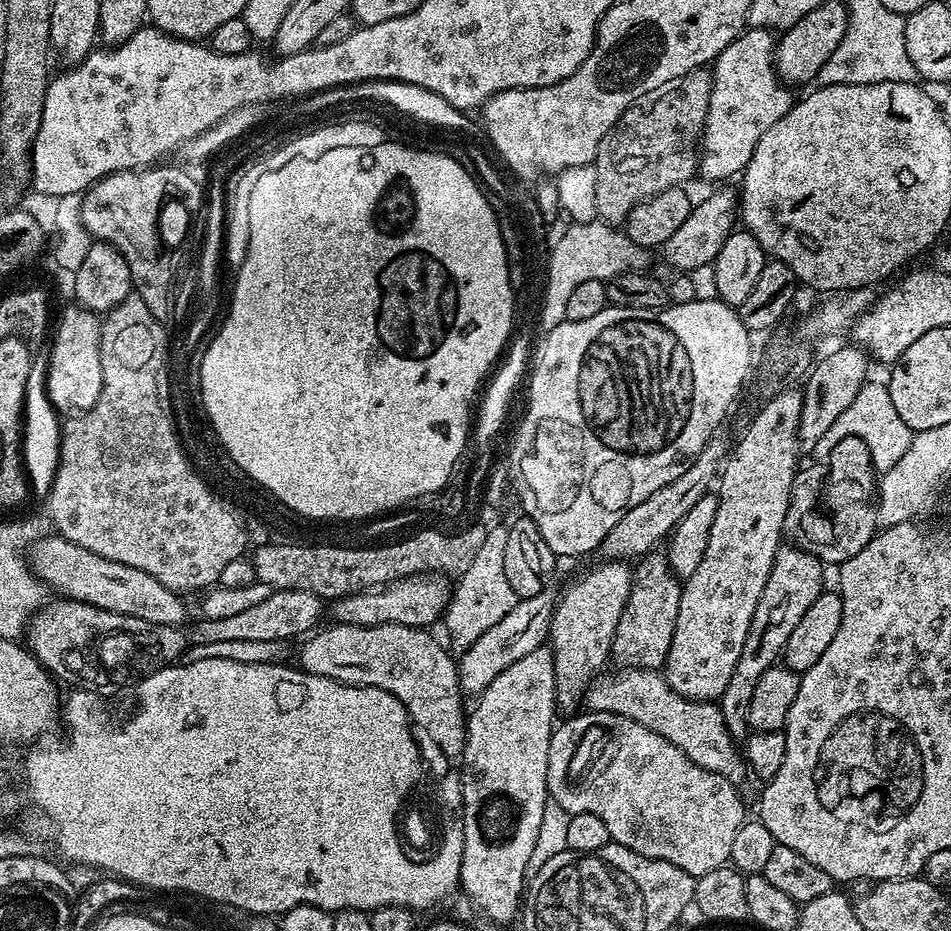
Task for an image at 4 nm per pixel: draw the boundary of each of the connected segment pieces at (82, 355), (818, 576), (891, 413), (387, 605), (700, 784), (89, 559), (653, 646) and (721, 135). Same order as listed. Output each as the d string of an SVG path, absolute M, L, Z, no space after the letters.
M71 306L60 316L60 321L55 321L54 336L51 341L52 360L48 368L48 398L56 411L60 414L79 414L92 408L98 402L98 394L102 394L102 358L100 357L100 326L101 317L86 308Z
M781 546L776 552L770 578L766 578L766 590L762 590L762 598L758 598L742 654L738 654L738 666L734 666L734 674L730 682L726 682L726 690L722 690L718 697L722 718L726 718L726 730L730 730L733 740L747 741L750 735L750 698L754 698L754 686L758 686L758 678L762 678L762 674L766 674L766 670L781 659L790 634L794 634L794 626L802 622L802 614L810 610L814 598L825 591L824 571L825 565L817 556L811 556L795 546Z
M866 382L862 386L862 390L858 390L858 398L854 398L850 402L850 406L846 406L846 410L842 410L840 417L834 418L834 426L830 426L830 430L826 430L826 435L819 440L818 446L814 446L811 455L817 461L825 460L830 454L830 450L834 450L834 446L838 446L838 442L842 442L842 438L851 436L857 436L862 438L862 442L866 442L866 446L870 450L873 469L880 474L890 470L890 466L894 466L894 462L898 462L898 458L902 458L902 454L906 454L906 449L910 446L914 435L912 428L906 426L906 422L902 422L887 387L883 383L872 383Z
M439 574L411 576L405 580L396 580L371 592L355 592L342 596L330 604L331 619L337 624L350 626L382 626L383 624L401 624L411 628L427 629L428 624L439 621L449 604L450 584Z
M577 715L568 718L565 724L557 723L552 730L550 754L548 755L548 795L550 800L557 803L569 816L578 814L598 814L602 822L606 822L606 830L610 830L610 841L621 844L646 858L654 858L662 862L670 862L670 866L678 866L686 870L686 874L699 877L710 874L710 870L725 867L731 861L730 842L734 842L734 834L746 822L744 804L740 801L737 785L731 784L725 776L714 774L686 758L678 746L666 742L662 734L654 730L646 730L646 726L632 723L623 730L618 730L620 756L612 760L612 768L592 780L592 784L584 784L584 788L572 788L568 785L566 774L570 767L574 736L580 736L582 726L590 726L594 715Z
M41 535L26 552L28 567L51 591L53 588L56 594L69 600L92 604L95 608L130 618L142 618L142 622L158 626L180 626L185 623L181 593L162 586L162 582L158 582L158 578L150 578L146 570L134 570L134 566L110 562L110 558L102 558L62 535L51 535Z
M656 550L649 552L637 563L640 565L635 565L630 598L626 610L622 610L622 618L618 618L611 659L624 668L663 669L674 638L682 584L672 575L667 555L658 553Z
M745 27L740 35L718 54L711 65L712 89L710 90L710 106L706 110L706 122L704 134L700 138L700 163L699 175L708 180L720 180L716 182L728 182L728 179L739 177L744 167L750 162L754 154L754 146L792 108L794 103L793 89L785 84L776 74L776 41L777 37L769 29Z

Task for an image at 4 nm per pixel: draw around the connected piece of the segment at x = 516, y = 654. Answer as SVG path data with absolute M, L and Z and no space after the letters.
M545 590L536 596L520 598L514 610L506 618L491 626L458 660L460 691L465 697L476 698L481 692L518 658L526 658L530 650L538 650L548 640L548 627L552 625L552 612L556 608L557 597Z

